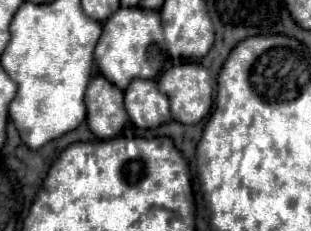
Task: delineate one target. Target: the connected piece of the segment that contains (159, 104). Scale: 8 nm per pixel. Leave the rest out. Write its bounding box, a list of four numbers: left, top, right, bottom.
[124,80,170,130]

